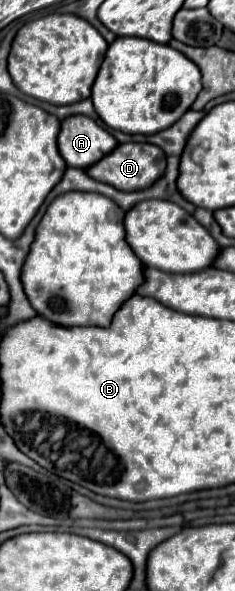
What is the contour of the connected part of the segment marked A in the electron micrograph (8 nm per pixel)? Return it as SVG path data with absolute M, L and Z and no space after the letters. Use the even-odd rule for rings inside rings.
M72 115L62 121L58 151L70 167L86 169L116 147L116 139L86 115Z

